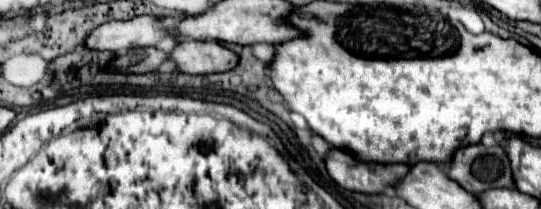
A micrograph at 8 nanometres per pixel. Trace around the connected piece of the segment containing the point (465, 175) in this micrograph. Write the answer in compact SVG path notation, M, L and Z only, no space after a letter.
M466 145L454 151L446 175L468 193L482 193L494 187L512 187L510 163L500 145Z

